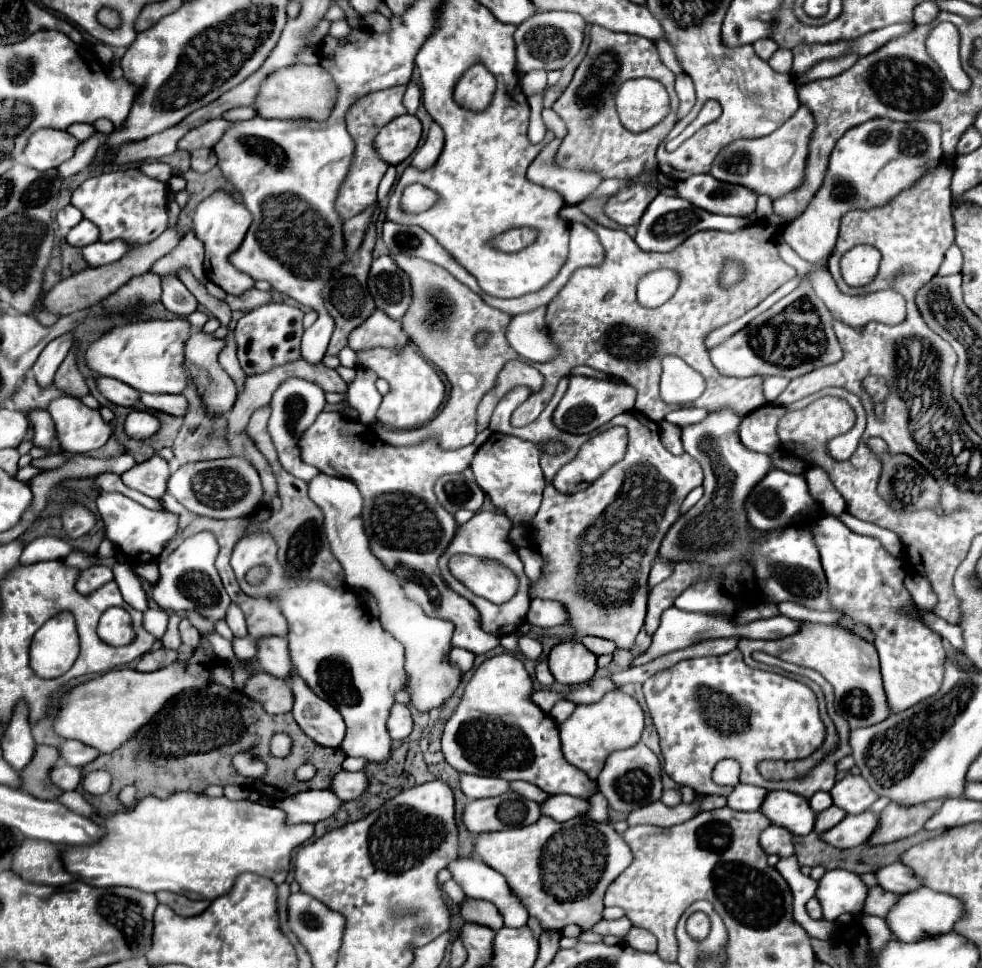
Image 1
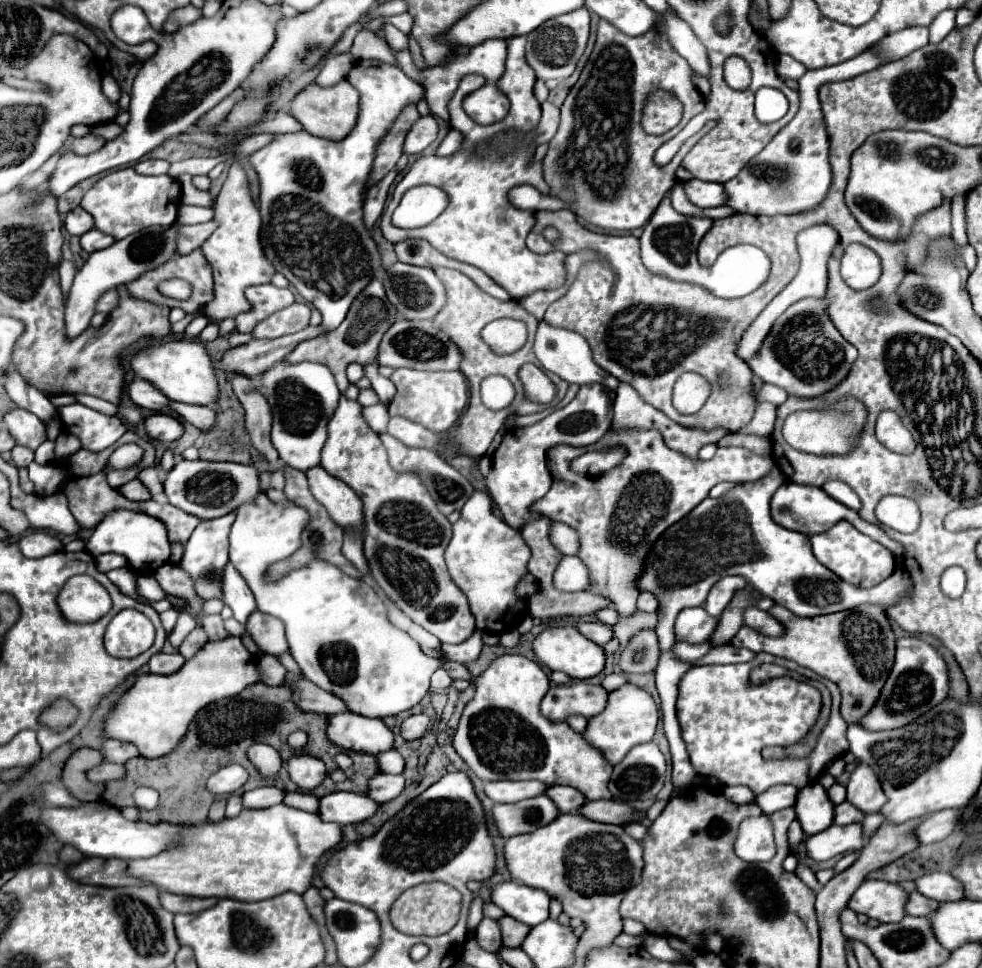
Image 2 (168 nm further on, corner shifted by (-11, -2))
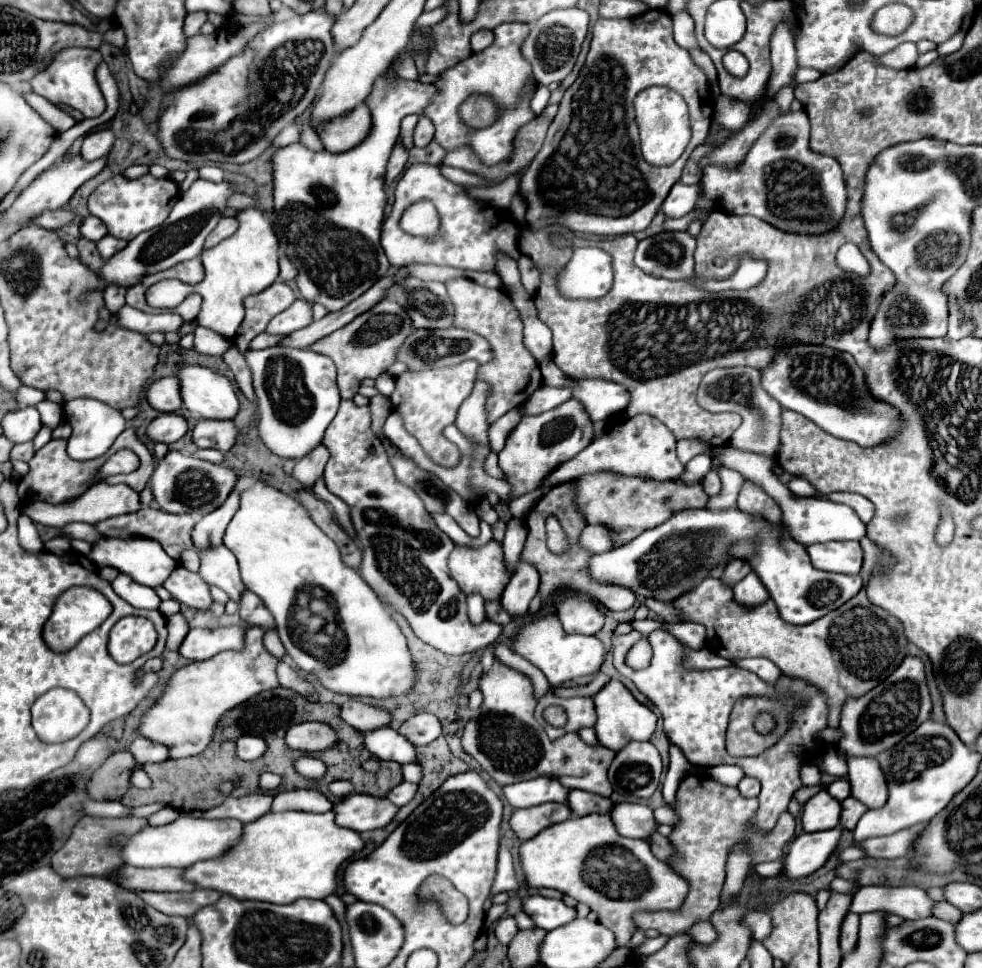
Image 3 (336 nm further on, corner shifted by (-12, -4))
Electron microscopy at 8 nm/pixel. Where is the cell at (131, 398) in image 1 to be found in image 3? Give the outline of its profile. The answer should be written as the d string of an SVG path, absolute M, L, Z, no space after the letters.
M163 377L163 379L155 381L147 389L147 401L151 403L151 407L155 407L163 413L179 411L183 407L179 379L177 377Z

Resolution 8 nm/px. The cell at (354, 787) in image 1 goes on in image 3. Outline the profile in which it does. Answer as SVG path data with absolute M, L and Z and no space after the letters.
M403 781L399 787L395 787L395 791L389 791L387 799L391 799L391 803L395 803L397 807L403 807L415 797L415 793L417 793L417 785Z

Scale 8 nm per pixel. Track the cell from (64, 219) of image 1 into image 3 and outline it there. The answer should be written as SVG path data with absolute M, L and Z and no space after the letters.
M87 217L87 219L83 219L83 223L81 223L81 235L83 235L85 239L99 241L99 239L103 239L103 237L107 235L107 227L103 225L101 219L97 219L97 217Z

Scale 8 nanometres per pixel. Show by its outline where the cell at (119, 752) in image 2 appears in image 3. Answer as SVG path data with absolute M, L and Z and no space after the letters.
M137 737L129 751L135 755L137 763L149 763L149 761L167 761L169 759L169 751L165 745L161 743L155 743L151 739L145 739L145 737Z

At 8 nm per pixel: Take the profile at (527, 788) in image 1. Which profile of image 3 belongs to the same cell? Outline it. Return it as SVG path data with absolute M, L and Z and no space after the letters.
M571 791L567 805L573 811L573 817L583 817L589 813L609 813L613 809L611 797L601 797L589 791Z

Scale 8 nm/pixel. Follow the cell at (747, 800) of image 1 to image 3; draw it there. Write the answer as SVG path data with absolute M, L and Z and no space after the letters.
M821 783L821 785L813 785L813 787L801 787L801 789L795 791L795 797L797 797L797 801L803 805L803 803L807 803L815 793L823 791L825 787L827 787L825 783Z

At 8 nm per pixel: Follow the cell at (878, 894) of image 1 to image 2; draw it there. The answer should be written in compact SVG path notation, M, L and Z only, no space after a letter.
M910 893L908 895L908 901L906 901L906 915L912 915L912 917L926 917L930 915L934 909L938 907L938 903L934 899L926 899L924 895L920 893Z

